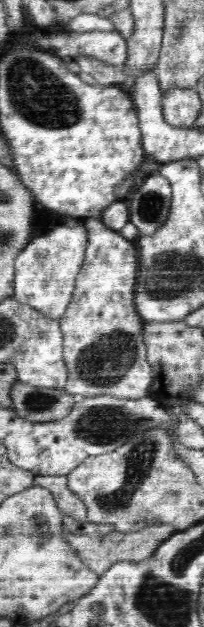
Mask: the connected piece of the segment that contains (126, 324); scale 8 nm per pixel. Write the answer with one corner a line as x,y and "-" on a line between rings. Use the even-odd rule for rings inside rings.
94,217
91,219
85,219
85,224
87,233
88,233
88,244
85,250
85,263
77,276
75,288
73,290
73,296
71,302
67,307
67,310
60,319
60,327
63,332
63,356
64,361
68,370
68,379
64,389
76,397
77,401
87,397
99,397
103,395
111,395
115,398
120,399
138,399
147,397
151,388
154,384
154,375
152,374
152,368
149,362
146,359
146,344
143,343
143,327
145,325
144,320
139,316
139,313
136,311
135,306
135,290
138,278
138,269
139,265
139,255
137,250
135,250
134,242
126,240
119,234
117,231
109,229
100,218

